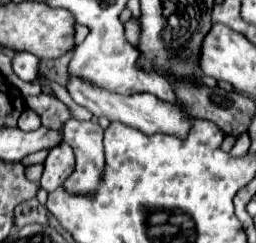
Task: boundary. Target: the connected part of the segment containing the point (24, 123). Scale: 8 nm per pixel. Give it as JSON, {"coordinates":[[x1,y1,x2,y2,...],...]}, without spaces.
{"coordinates":[[25,108,25,110,21,112,21,116,19,116,17,126,19,126,21,130,37,130,37,128,41,126,41,122,39,122,39,116,37,116,33,110]]}

